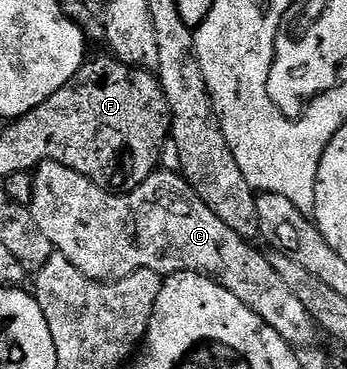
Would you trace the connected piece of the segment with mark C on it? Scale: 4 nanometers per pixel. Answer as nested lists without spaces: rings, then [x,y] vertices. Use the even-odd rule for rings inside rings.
[[[45,160],[37,165],[32,173],[33,203],[28,205],[30,214],[35,218],[35,226],[47,234],[54,249],[64,256],[72,267],[80,270],[92,280],[122,280],[139,270],[157,272],[162,278],[172,276],[175,272],[198,272],[200,276],[209,276],[216,284],[221,284],[239,302],[243,302],[271,330],[275,330],[288,344],[300,346],[309,344],[319,336],[317,321],[312,314],[291,294],[291,286],[275,274],[268,255],[256,252],[248,239],[241,237],[227,226],[199,198],[185,177],[176,171],[158,170],[152,172],[138,188],[130,192],[109,192],[83,174],[71,170],[54,160]]]

